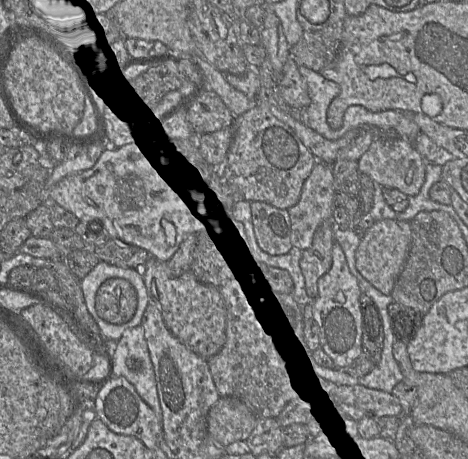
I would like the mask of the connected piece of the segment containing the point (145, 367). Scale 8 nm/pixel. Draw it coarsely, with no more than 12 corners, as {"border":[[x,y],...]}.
{"border":[[142,325],[116,342],[111,377],[126,378],[162,422]]}

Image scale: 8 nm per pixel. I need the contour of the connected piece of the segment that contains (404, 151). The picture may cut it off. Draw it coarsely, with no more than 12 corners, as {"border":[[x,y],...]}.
{"border":[[377,136],[358,172],[415,196],[426,162],[411,142]]}

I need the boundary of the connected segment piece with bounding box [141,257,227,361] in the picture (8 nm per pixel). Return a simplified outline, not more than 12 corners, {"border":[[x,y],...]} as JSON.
{"border":[[150,257],[151,304],[170,332],[209,360],[226,342],[218,288],[173,276]]}

